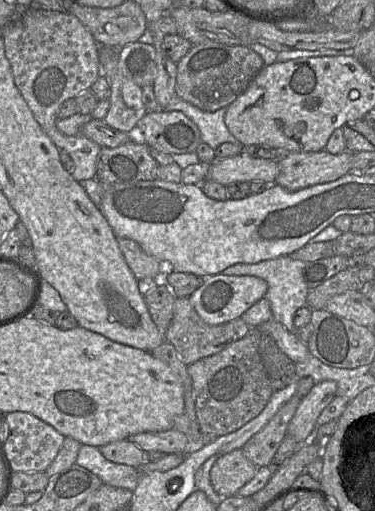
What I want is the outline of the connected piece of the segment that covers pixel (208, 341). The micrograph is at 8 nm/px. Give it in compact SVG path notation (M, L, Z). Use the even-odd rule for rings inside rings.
M176 298L173 319L165 337L175 347L183 363L188 366L202 358L221 352L233 342L245 337L250 328L241 318L220 325L209 325L198 315L189 298Z

